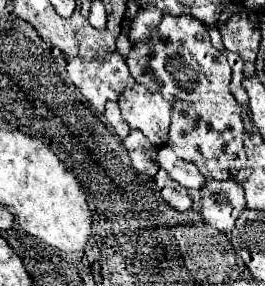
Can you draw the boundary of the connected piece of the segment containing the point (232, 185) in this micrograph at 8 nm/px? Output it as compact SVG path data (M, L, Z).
M209 179L201 187L201 217L207 225L223 232L231 232L237 217L245 209L243 189L235 179Z

